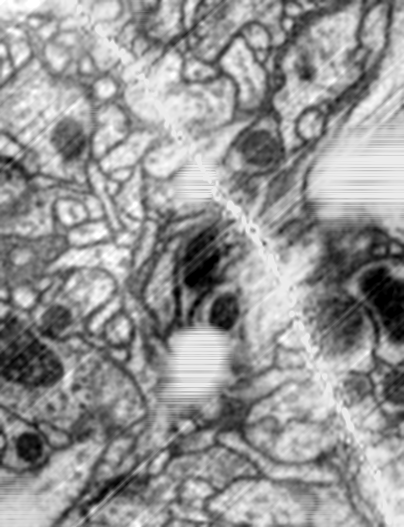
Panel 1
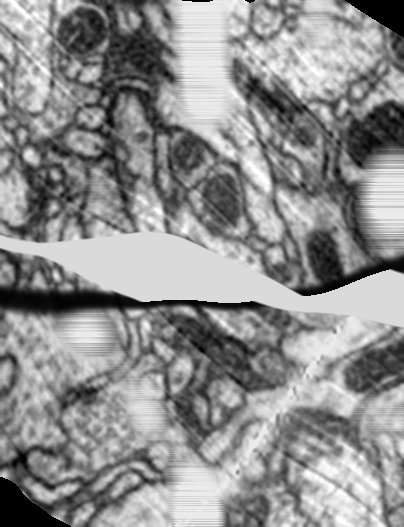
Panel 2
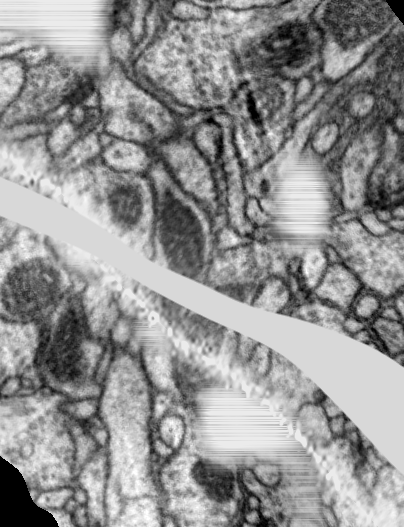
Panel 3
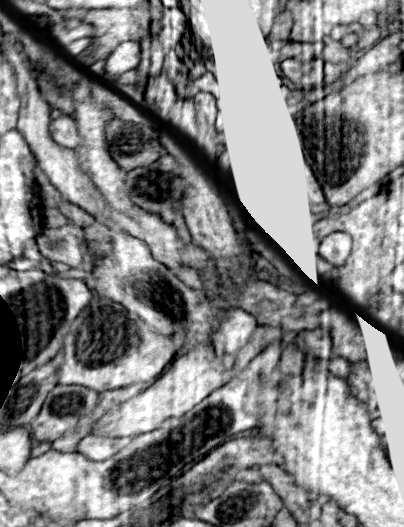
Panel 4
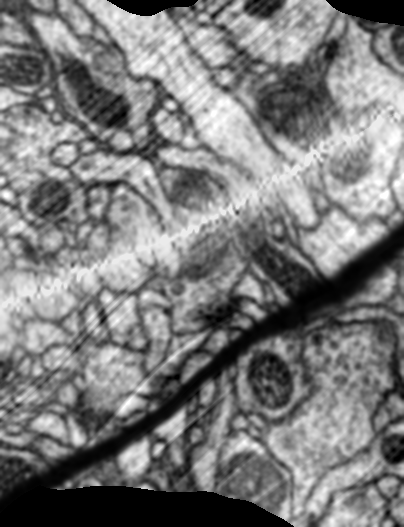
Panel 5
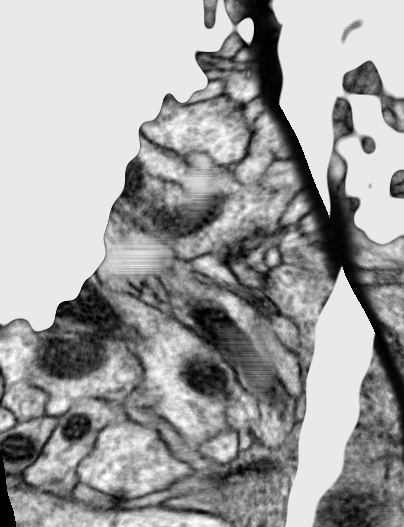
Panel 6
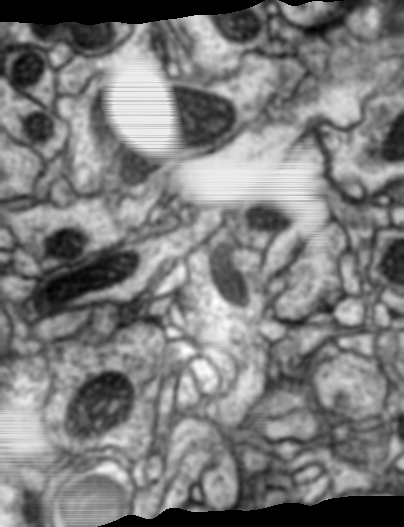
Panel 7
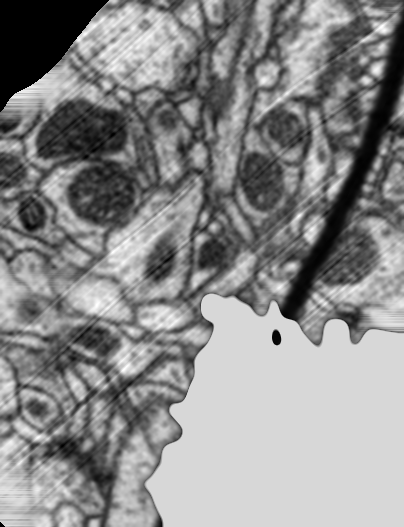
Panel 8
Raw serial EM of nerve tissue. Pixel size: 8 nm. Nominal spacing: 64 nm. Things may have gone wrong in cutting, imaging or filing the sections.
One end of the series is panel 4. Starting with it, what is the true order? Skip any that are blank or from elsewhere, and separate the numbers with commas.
4, 2, 8, 1, 3, 5, 6, 7

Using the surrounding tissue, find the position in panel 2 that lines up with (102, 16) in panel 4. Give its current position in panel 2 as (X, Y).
(59, 82)

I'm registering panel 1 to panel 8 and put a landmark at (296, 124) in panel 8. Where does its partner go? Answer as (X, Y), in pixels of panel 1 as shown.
(260, 133)

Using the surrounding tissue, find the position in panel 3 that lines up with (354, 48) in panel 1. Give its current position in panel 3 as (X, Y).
(181, 519)

